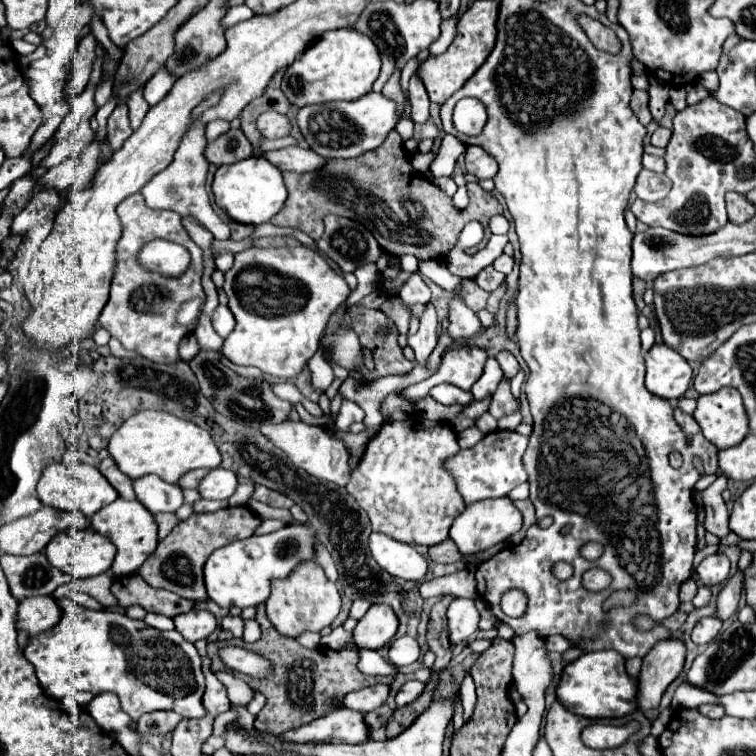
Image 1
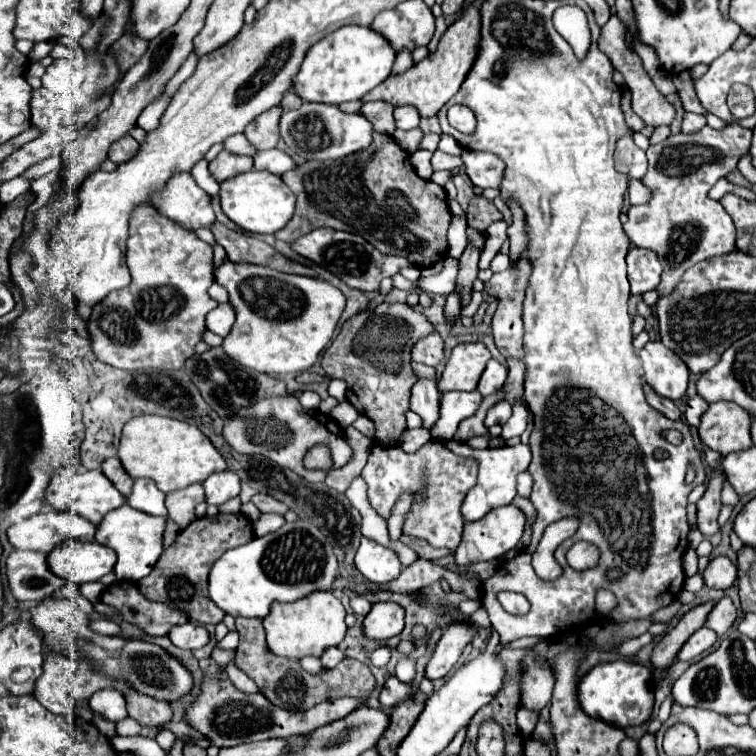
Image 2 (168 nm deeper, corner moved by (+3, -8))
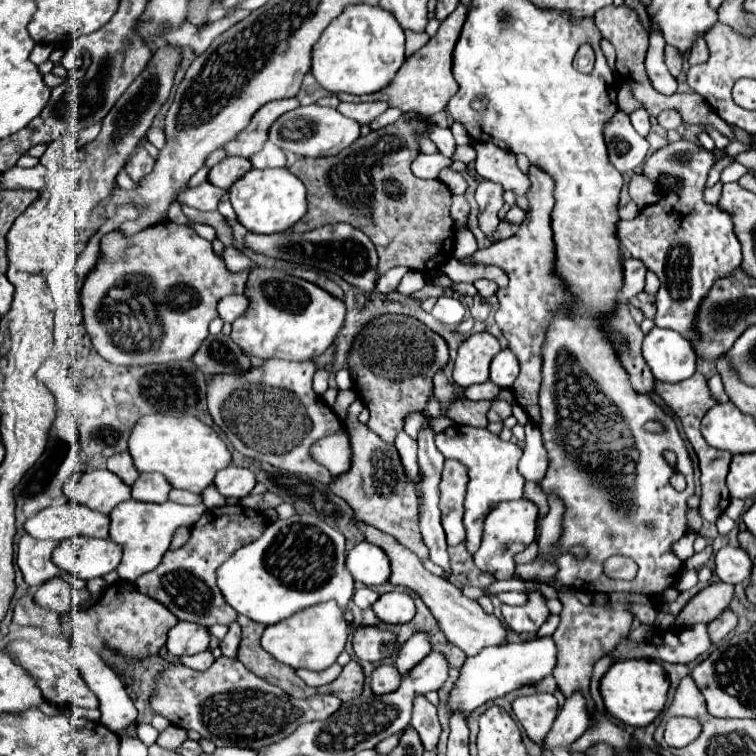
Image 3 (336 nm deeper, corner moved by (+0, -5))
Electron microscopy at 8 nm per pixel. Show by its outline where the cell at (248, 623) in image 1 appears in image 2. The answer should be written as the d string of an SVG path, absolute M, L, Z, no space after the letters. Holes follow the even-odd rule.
M218 645L212 649L212 657L220 667L220 675L204 679L200 699L186 711L188 723L204 733L214 745L218 747L230 747L230 745L240 745L240 743L250 743L250 741L264 741L264 739L274 739L274 737L290 737L290 735L306 735L312 733L318 727L324 727L332 721L344 719L350 715L354 709L366 705L366 699L360 697L342 697L334 701L320 703L318 707L312 707L310 711L304 713L292 713L292 711L282 711L280 707L274 707L268 703L268 699L260 693L256 695L244 695L240 693L224 673L226 663L230 661L232 649L220 649Z

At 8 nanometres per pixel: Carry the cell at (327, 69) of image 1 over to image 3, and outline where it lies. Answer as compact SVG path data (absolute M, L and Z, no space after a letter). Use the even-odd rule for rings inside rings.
M355 4L345 8L321 34L313 48L313 66L317 82L339 94L371 94L387 86L405 62L405 34L395 16L385 8L371 4Z

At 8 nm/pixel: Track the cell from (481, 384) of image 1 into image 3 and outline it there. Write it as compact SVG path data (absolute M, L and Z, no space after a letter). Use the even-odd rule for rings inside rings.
M505 348L501 350L491 364L491 380L497 382L497 386L501 388L511 388L511 384L515 382L515 378L519 376L519 360L517 356Z

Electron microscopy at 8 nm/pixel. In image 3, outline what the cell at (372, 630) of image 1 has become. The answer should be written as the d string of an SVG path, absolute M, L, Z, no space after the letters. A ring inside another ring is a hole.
M391 590L379 596L373 610L387 624L405 624L415 616L415 602L407 592Z

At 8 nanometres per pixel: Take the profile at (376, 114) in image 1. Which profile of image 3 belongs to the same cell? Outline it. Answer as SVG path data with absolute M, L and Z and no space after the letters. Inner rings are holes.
M309 104L281 114L269 128L269 140L277 144L281 150L289 150L299 156L319 158L319 156L335 156L337 152L345 150L359 138L359 130L361 126L355 120L339 114L335 108Z

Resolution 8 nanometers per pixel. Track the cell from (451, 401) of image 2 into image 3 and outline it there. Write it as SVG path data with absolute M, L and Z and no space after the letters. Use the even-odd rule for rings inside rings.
M487 380L487 382L483 382L483 384L473 384L473 386L469 386L469 388L465 390L465 396L467 396L469 400L493 400L493 398L497 398L499 392L501 392L501 386L497 386L497 384L493 384L491 380Z

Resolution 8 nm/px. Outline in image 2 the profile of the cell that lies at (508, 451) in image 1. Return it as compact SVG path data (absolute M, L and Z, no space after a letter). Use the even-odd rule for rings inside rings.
M446 441L446 447L454 451L460 457L472 457L478 461L478 481L476 485L468 491L464 503L462 503L462 515L464 521L476 521L482 519L490 509L510 505L512 499L516 497L516 485L518 485L518 475L528 469L530 463L530 449L524 443L518 443L514 447L488 447L488 449L470 449L466 443L460 441Z

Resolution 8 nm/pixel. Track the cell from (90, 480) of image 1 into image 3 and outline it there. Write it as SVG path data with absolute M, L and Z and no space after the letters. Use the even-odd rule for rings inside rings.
M89 470L65 484L65 494L93 510L109 514L119 502L131 498L131 486L123 484L119 476L109 470Z

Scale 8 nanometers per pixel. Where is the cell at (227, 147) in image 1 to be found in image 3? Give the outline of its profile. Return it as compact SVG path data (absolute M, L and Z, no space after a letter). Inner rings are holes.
M227 156L217 166L213 166L209 170L207 182L215 184L215 186L221 186L221 188L229 188L235 180L245 176L245 172L249 172L249 170L251 170L251 162L247 158Z

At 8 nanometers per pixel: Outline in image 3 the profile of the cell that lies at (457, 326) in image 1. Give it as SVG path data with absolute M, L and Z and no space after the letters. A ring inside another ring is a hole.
M483 180L479 182L477 186L477 192L475 192L475 200L481 208L481 214L479 214L479 226L485 234L493 234L497 230L497 224L499 224L499 216L497 212L501 210L501 206L505 204L503 200L503 186L497 184L497 182L489 182L489 180Z

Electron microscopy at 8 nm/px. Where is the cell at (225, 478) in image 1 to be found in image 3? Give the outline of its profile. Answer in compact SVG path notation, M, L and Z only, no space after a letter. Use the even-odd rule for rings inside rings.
M227 466L215 476L215 486L217 490L229 498L243 498L255 488L257 480L255 474L249 468L239 468L239 466Z

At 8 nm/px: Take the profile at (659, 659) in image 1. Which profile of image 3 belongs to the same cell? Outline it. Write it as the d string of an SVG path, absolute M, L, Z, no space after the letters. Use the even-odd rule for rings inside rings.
M721 580L705 586L697 592L677 616L679 626L693 626L697 622L711 622L721 612L725 612L733 598L733 584L723 584Z

